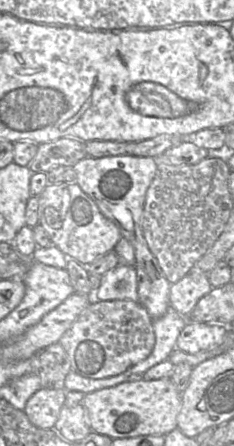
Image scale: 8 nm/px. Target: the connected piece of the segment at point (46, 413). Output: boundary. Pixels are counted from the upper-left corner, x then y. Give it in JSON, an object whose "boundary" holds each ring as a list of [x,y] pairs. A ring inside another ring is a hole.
{"boundary":[[[41,387],[27,401],[24,412],[28,420],[41,429],[52,429],[65,402],[64,389]]]}

